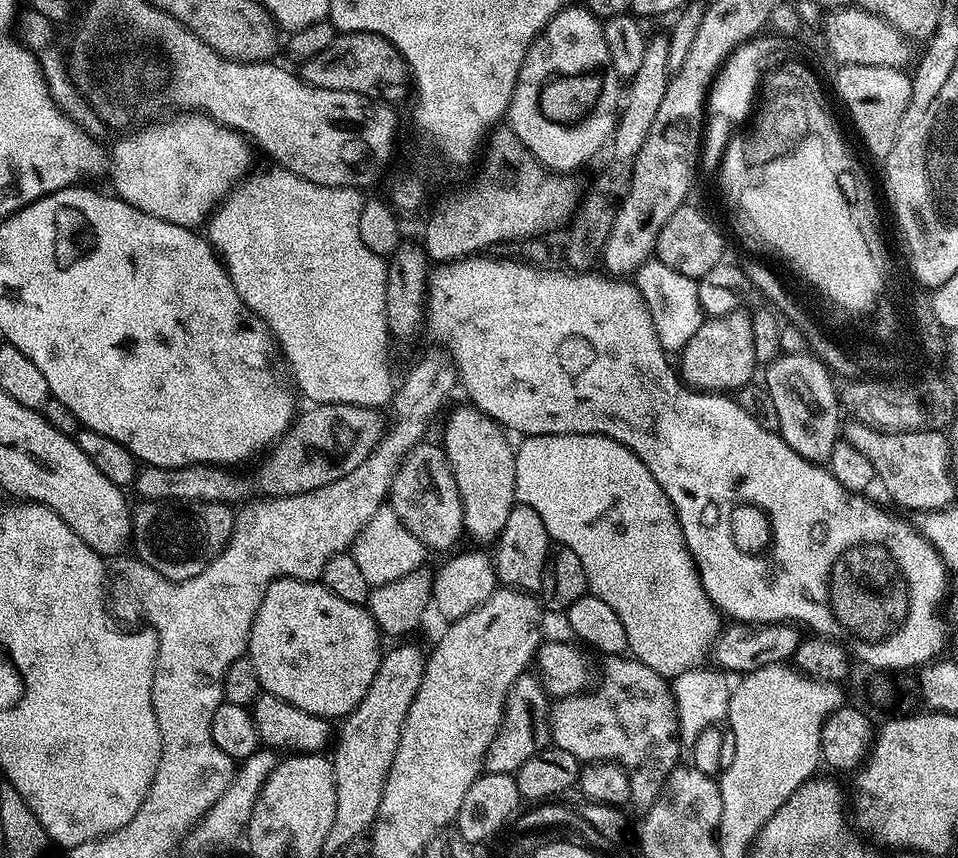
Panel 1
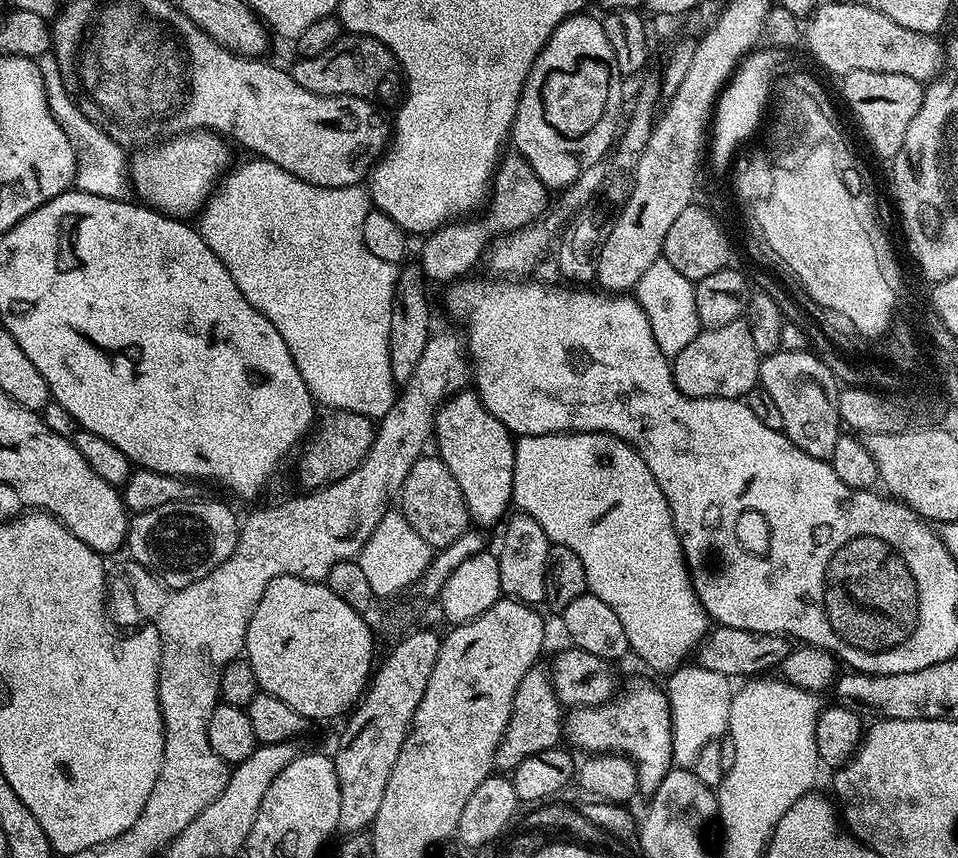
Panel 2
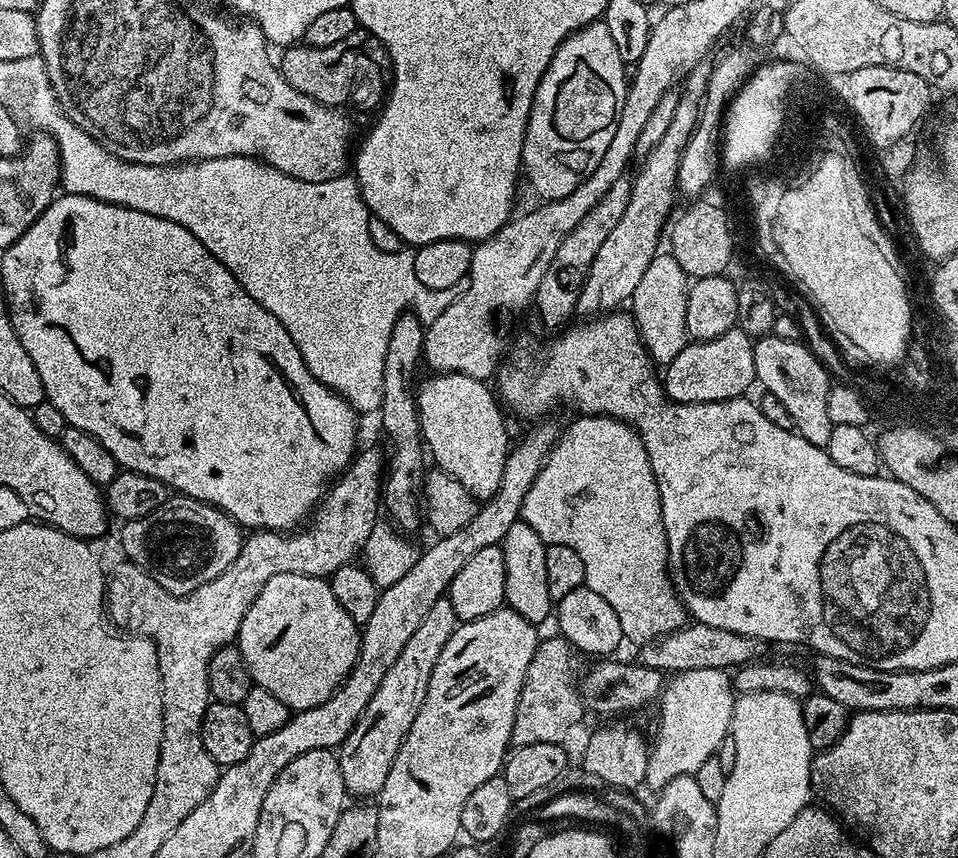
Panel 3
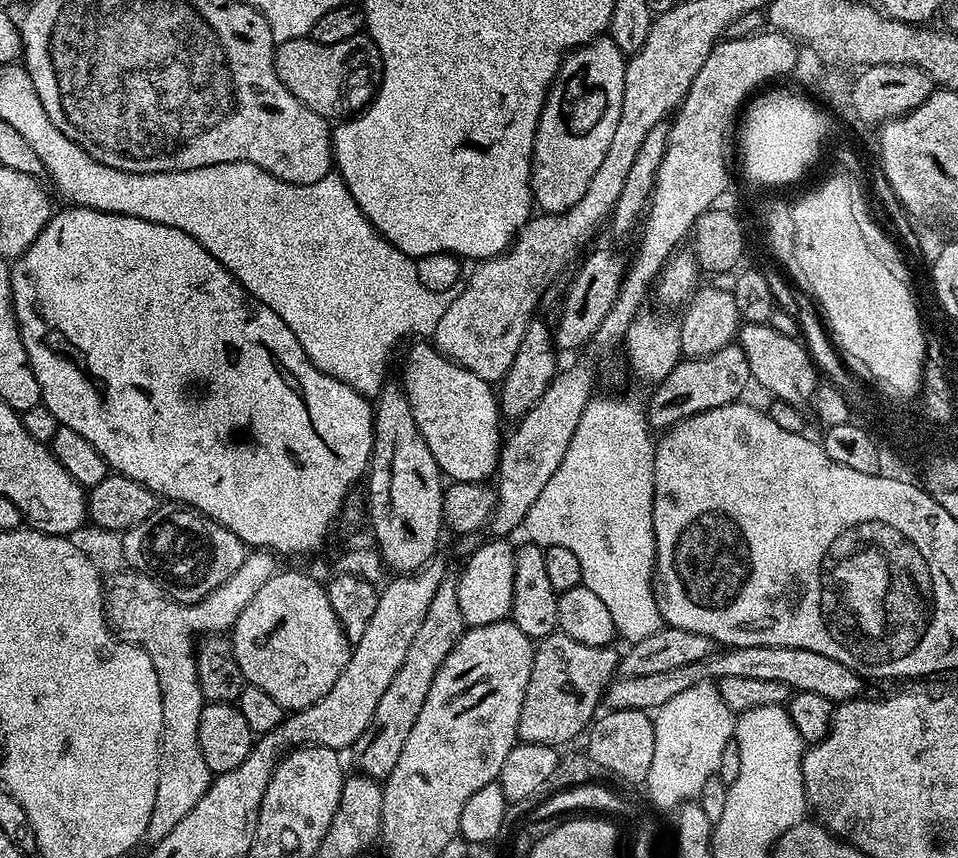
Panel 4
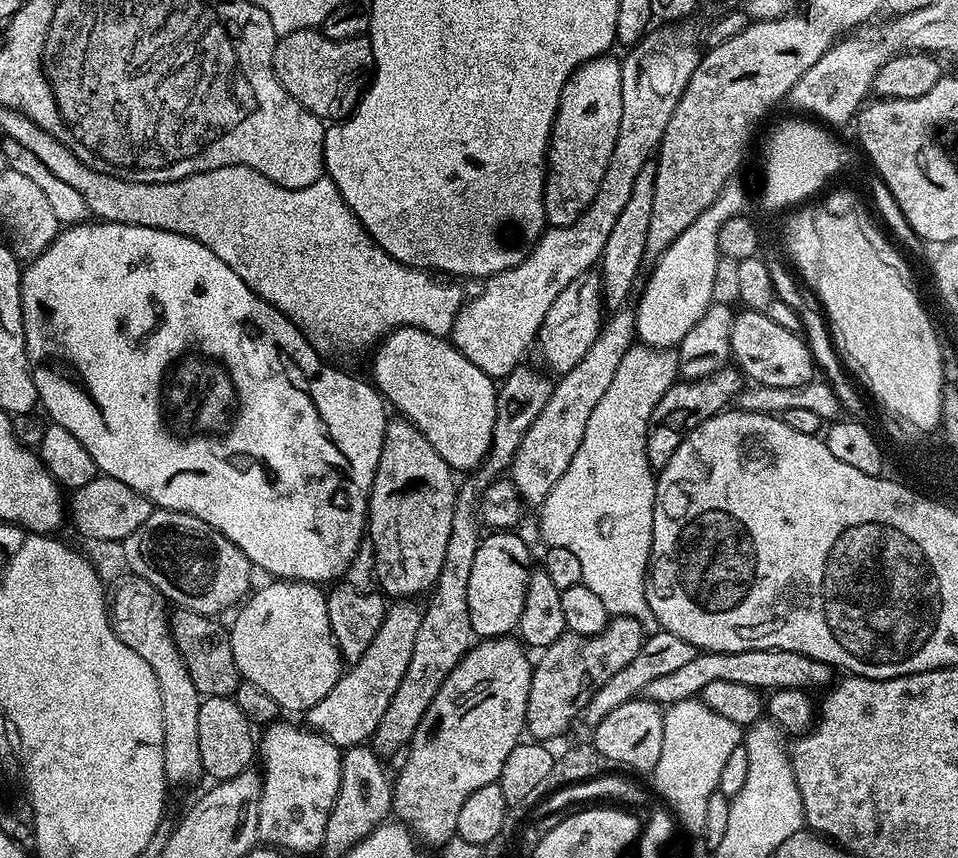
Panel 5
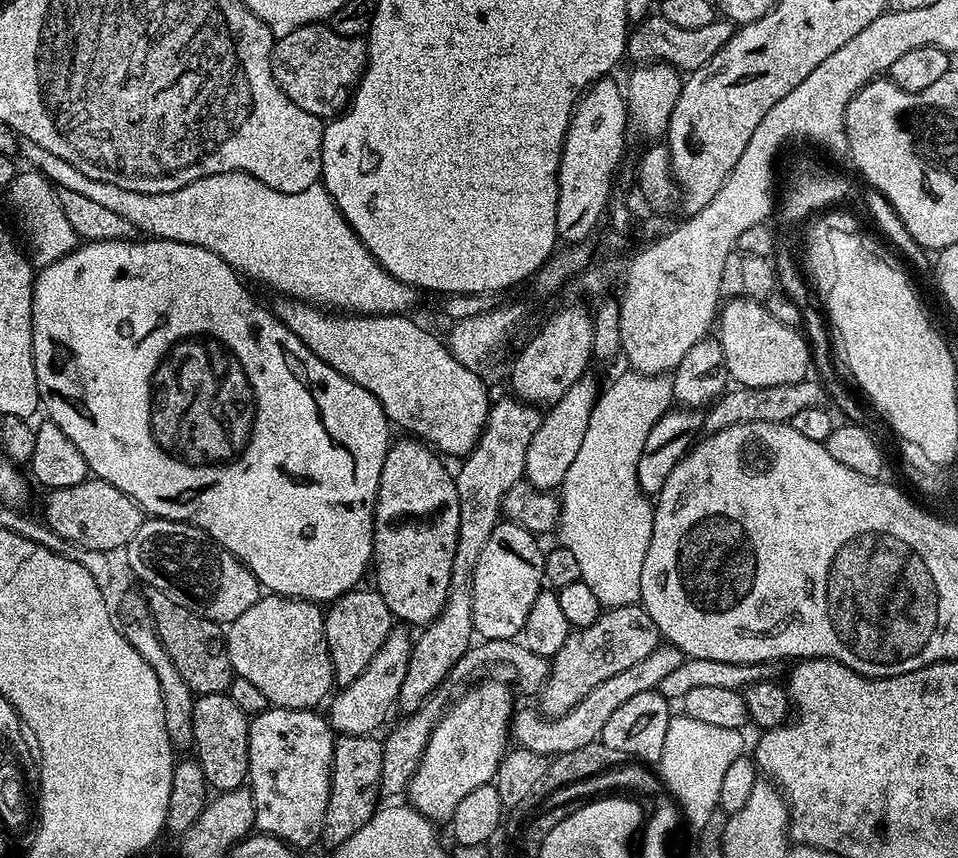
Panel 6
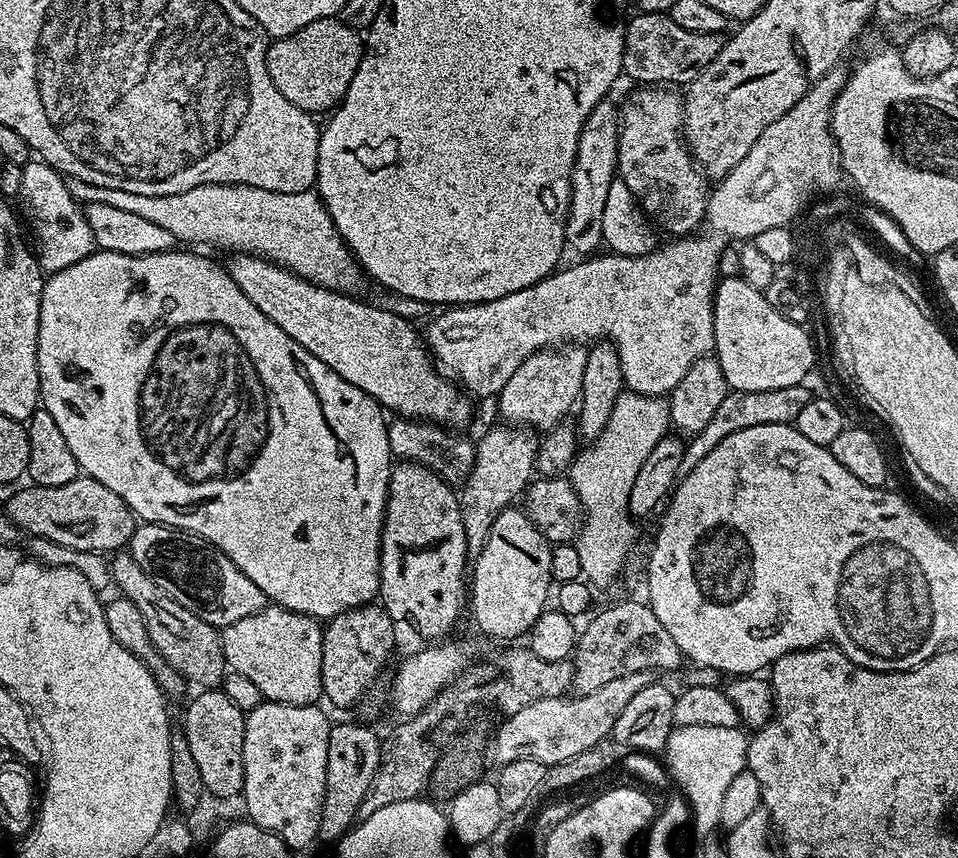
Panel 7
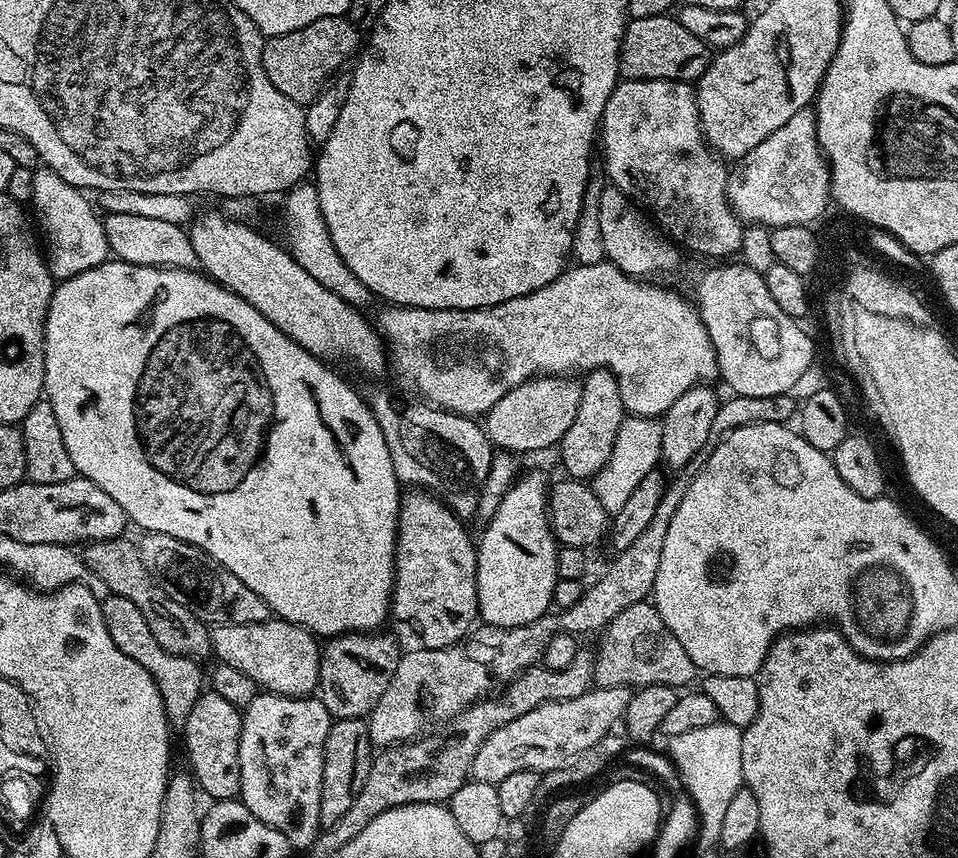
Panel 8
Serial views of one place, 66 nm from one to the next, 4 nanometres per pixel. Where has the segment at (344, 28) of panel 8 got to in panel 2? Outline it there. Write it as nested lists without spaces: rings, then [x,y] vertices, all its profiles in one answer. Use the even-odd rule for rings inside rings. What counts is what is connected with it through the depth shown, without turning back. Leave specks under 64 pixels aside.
[[[344,34],[330,50],[313,56],[301,56],[290,68],[290,75],[298,86],[323,96],[357,96],[363,100],[375,101],[376,96],[388,100],[402,84],[402,73],[395,56],[385,44],[373,36]]]

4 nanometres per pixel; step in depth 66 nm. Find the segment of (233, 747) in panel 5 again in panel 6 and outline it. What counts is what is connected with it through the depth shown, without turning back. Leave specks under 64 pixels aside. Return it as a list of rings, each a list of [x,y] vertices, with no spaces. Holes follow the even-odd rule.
[[[225,693],[195,697],[192,748],[194,759],[200,764],[209,789],[222,793],[245,787],[250,762],[249,723],[248,715],[238,710],[238,706],[234,706],[232,699]]]

